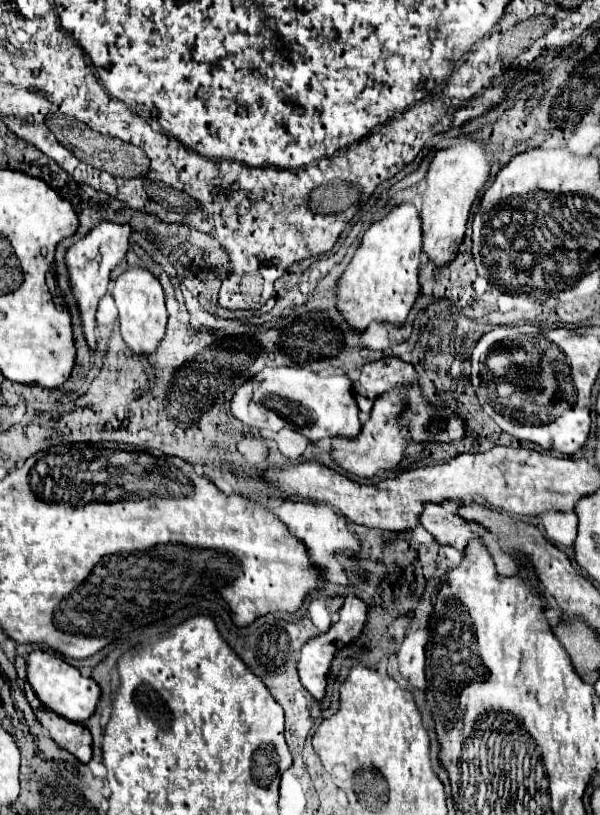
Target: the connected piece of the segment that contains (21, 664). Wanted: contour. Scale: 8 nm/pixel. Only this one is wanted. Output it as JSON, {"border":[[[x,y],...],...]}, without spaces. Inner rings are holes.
{"border":[[[17,656],[15,668],[17,668],[19,678],[25,682],[25,696],[29,700],[31,708],[35,710],[35,716],[41,722],[41,726],[45,726],[51,732],[51,738],[61,748],[69,750],[73,756],[77,756],[79,760],[83,760],[83,764],[87,764],[91,760],[91,732],[83,724],[65,720],[65,718],[61,718],[59,714],[55,714],[53,710],[49,710],[45,706],[37,708],[39,698],[35,696],[31,684],[27,682],[27,664],[25,664],[23,656]]]}

